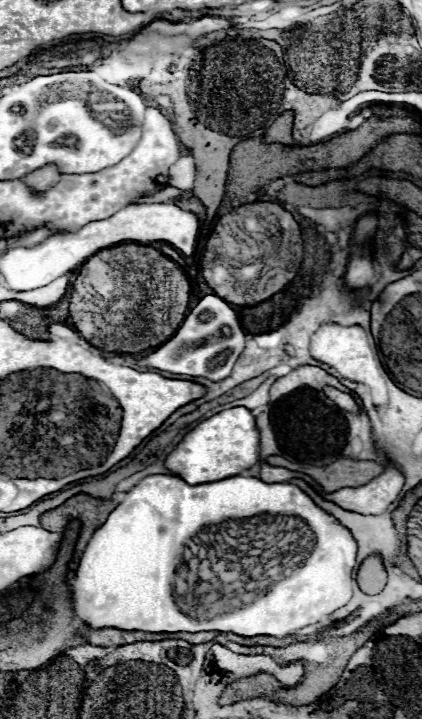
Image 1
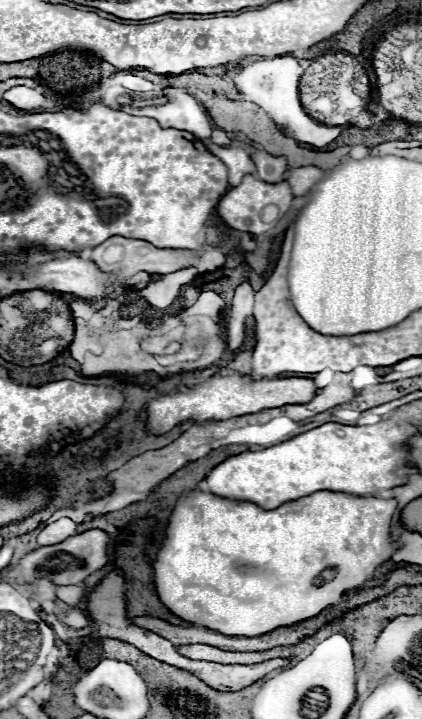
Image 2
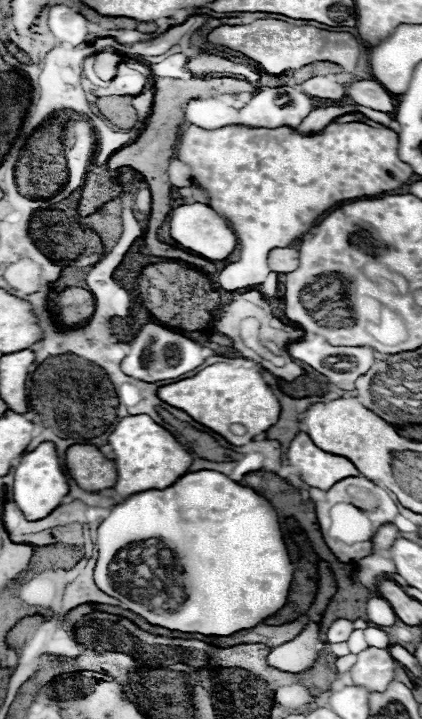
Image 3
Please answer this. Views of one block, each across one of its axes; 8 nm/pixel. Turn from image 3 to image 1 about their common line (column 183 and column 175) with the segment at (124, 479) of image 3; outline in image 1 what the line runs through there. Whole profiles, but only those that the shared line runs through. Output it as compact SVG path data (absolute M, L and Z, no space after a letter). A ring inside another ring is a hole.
M238 406L222 410L192 428L184 436L184 440L166 456L164 466L170 470L170 474L182 476L186 484L204 484L206 480L224 480L226 476L238 476L258 462L258 452L260 440L254 416L248 408Z

